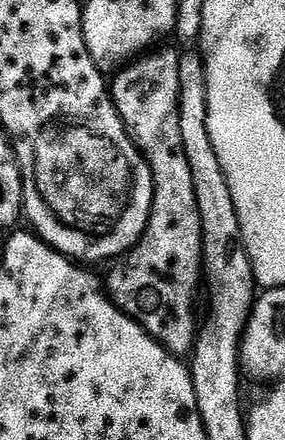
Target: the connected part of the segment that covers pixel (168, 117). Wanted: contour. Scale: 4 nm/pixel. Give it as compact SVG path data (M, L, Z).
M152 49L136 57L130 64L122 67L109 82L111 98L115 101L117 112L127 126L127 131L135 139L136 146L142 150L143 159L149 164L155 191L149 224L141 240L129 251L129 257L126 260L112 265L115 267L108 272L107 282L105 278L105 290L119 309L143 325L170 354L187 356L194 351L197 343L195 293L198 290L200 293L201 279L205 274L203 224L201 212L197 206L197 192L193 190L193 171L189 168L189 160L185 157L185 148L181 144L181 116L179 115L181 54L180 51L159 49Z

